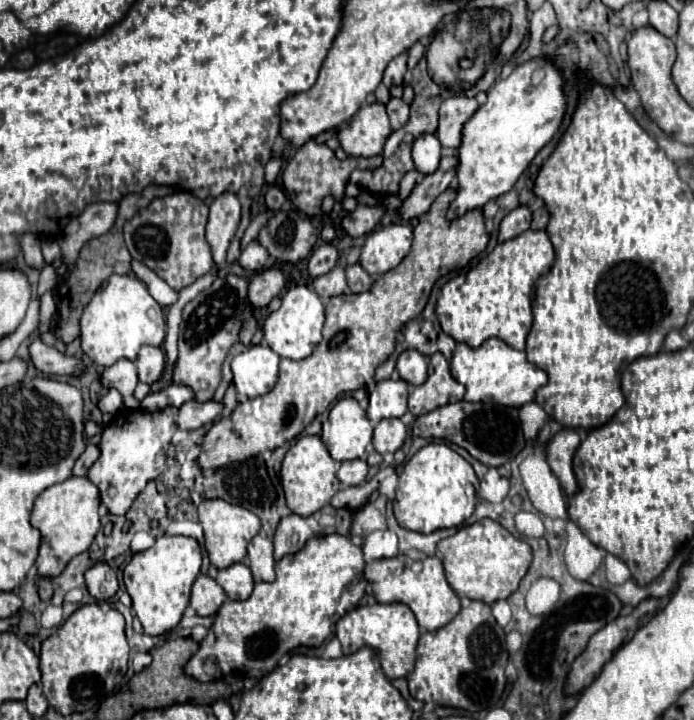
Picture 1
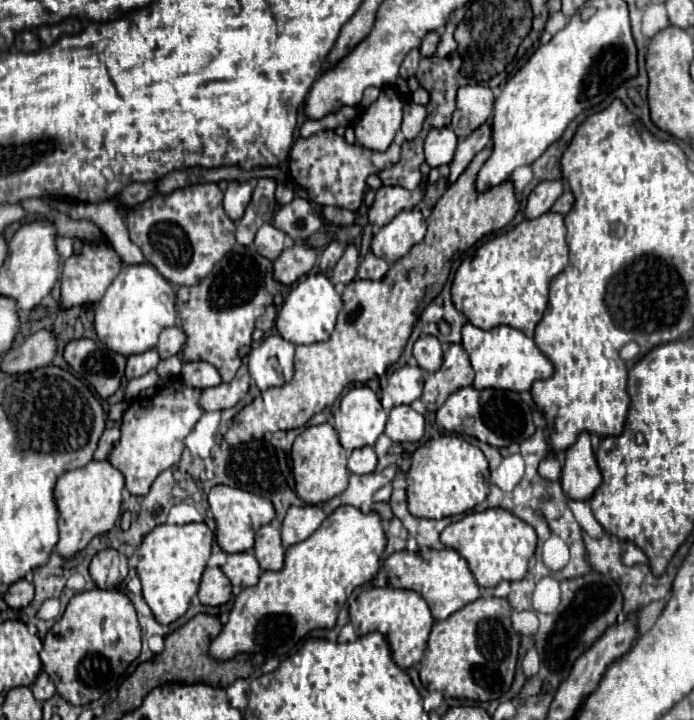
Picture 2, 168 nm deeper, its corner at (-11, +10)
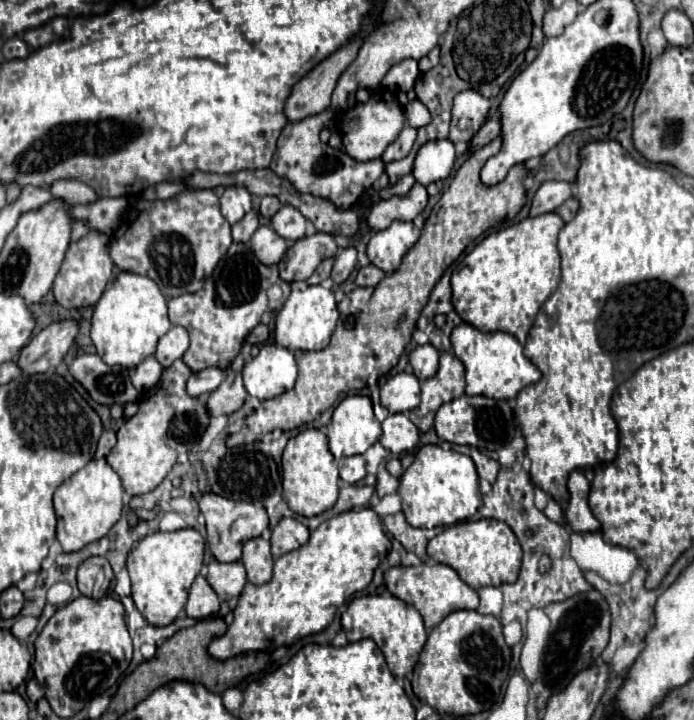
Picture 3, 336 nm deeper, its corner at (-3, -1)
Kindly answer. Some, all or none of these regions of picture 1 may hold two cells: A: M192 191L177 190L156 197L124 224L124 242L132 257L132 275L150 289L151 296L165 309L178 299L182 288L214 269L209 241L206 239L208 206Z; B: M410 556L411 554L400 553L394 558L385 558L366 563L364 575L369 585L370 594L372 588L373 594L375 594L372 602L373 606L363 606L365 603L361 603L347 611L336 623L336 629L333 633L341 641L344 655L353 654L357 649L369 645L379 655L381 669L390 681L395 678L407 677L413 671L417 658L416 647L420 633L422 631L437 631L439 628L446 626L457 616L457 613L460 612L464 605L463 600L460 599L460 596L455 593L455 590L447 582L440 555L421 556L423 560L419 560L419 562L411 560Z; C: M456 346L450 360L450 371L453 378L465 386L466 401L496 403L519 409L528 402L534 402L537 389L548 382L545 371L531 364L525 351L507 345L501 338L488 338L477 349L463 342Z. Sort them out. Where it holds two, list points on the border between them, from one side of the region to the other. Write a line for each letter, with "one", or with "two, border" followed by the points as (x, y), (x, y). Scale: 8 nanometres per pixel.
A: two, border (132, 259), (142, 261), (177, 292)
B: two, border (374, 601), (380, 603), (397, 601), (404, 603), (410, 609), (422, 630)
C: one

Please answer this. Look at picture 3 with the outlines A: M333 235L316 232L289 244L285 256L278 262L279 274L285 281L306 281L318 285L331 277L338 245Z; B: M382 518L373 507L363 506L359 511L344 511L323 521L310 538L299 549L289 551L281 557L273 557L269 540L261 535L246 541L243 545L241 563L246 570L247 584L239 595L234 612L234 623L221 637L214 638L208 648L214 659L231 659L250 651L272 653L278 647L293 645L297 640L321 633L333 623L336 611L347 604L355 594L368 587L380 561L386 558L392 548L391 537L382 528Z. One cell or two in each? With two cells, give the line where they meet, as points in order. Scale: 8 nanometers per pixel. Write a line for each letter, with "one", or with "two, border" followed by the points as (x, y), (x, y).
A: two, border (334, 258), (326, 258), (305, 280)
B: two, border (275, 558), (270, 579), (261, 584), (247, 582)

